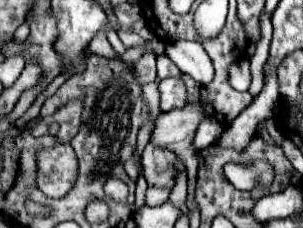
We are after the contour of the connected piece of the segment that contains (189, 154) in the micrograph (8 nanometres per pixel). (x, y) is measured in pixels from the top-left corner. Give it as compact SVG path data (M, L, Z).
M199 99L197 103L185 105L181 109L161 113L157 117L157 123L155 123L155 129L151 135L155 145L171 149L185 161L185 167L191 169L193 179L195 179L195 171L197 171L197 155L195 155L195 149L191 147L191 141L193 141L193 135L195 135L199 123L205 117L207 117L205 103Z

